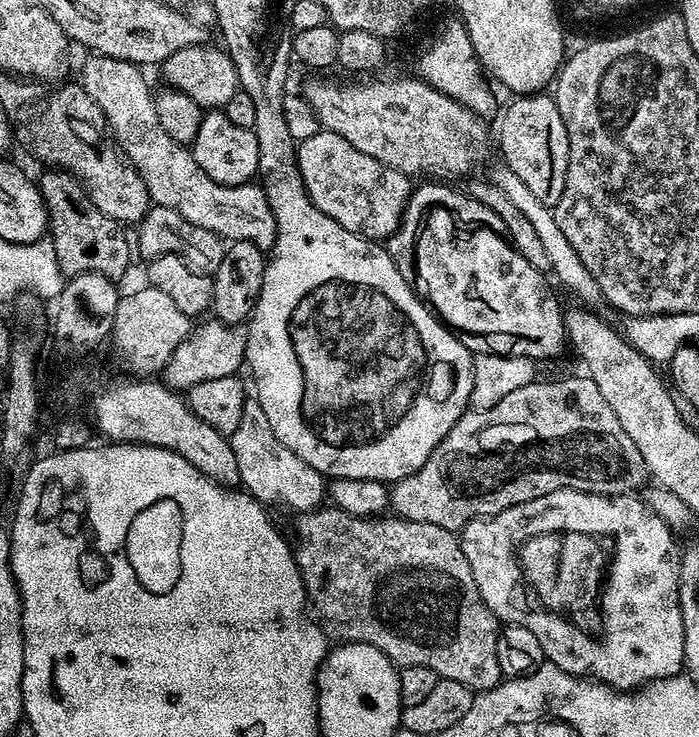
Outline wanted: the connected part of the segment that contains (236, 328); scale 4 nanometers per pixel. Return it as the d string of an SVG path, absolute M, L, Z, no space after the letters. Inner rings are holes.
M215 318L197 323L188 337L170 354L170 360L162 369L163 383L169 388L187 390L210 378L235 376L246 364L248 329L244 324L224 324ZM204 323L205 324L200 324Z

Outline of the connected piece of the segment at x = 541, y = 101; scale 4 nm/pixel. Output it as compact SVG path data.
M524 94L516 100L500 116L500 152L502 162L514 174L518 174L518 179L534 193L541 202L546 202L553 206L562 198L562 186L566 186L566 166L570 158L570 142L566 134L566 126L562 122L562 114L558 114L558 106L555 99L548 94Z

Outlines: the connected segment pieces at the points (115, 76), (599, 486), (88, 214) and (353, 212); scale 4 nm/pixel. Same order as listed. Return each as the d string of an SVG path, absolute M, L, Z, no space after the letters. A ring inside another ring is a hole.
M109 56L87 57L89 60L80 68L78 82L98 102L102 114L108 120L110 135L117 148L120 149L125 161L133 164L138 174L146 182L149 201L153 205L161 204L170 210L178 210L186 222L194 222L194 226L202 226L202 230L214 230L214 234L224 237L225 241L245 240L254 242L254 246L270 250L276 241L276 223L270 210L270 202L266 198L259 183L226 185L214 182L198 162L194 162L191 151L185 145L174 142L166 130L158 123L158 114L154 110L154 92L148 89L148 80L141 69L125 60L115 60Z
M584 374L568 376L565 380L542 380L522 386L518 390L514 390L514 394L506 394L506 398L502 398L502 402L498 402L494 406L469 410L462 418L458 418L458 422L454 422L450 434L446 434L446 438L442 438L442 442L438 442L438 446L432 451L430 458L426 458L422 467L414 474L397 480L391 485L391 511L401 520L430 522L430 526L442 526L442 530L459 533L472 520L477 520L483 516L493 516L510 506L518 506L522 502L530 502L534 498L554 494L554 490L562 490L563 488L593 492L599 496L627 496L639 493L639 488L645 487L644 480L649 479L648 470L642 462L642 454L638 454L638 446L634 446L630 434L626 434L626 430L622 430L622 422L618 422L618 417L614 414L614 410L610 410L606 398L602 398L602 390L598 390L598 386L594 386L594 382Z
M44 170L38 176L38 187L48 208L48 227L54 242L54 254L58 254L58 266L64 271L65 277L97 272L111 280L123 281L132 252L134 256L134 248L129 233L128 236L124 233L127 231L120 221L102 214L102 210L90 202L79 180L68 172Z
M321 129L313 137L299 141L296 164L302 174L307 194L318 210L333 218L343 229L377 242L389 238L403 221L411 196L412 180L404 172L386 166L376 158L354 149L340 134Z

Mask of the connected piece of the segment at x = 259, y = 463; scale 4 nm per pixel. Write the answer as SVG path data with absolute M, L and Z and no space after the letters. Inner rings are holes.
M254 398L247 399L243 406L242 419L237 430L229 437L234 458L237 459L240 484L249 495L263 504L280 502L293 508L293 513L310 512L326 500L326 477L314 466L302 462L288 446L279 441L271 429L262 406Z

